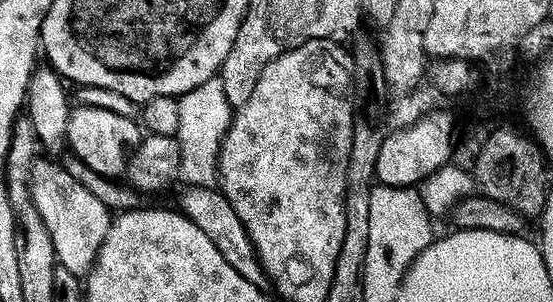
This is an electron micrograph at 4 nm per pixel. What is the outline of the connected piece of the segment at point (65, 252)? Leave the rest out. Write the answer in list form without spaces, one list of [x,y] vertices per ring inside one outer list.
[[[39,158],[32,166],[30,188],[32,200],[48,233],[52,236],[53,249],[56,252],[57,263],[84,279],[88,277],[98,252],[110,232],[113,216],[104,204],[84,188],[67,172],[66,167],[55,164],[54,159]]]

